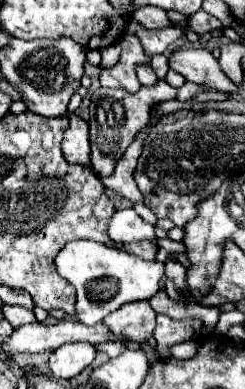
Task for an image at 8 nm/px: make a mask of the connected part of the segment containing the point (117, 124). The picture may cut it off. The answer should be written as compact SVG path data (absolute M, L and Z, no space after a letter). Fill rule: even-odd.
M158 81L154 87L142 87L138 93L130 95L124 89L96 89L90 101L90 165L100 177L108 177L114 173L116 161L124 155L126 147L134 141L134 137L148 125L150 121L150 105L158 101L168 101L176 97L176 89L166 81Z

